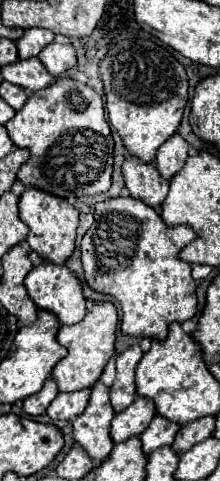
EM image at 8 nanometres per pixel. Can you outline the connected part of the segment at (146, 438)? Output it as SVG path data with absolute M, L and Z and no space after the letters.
M156 414L156 416L152 418L150 426L146 428L146 432L140 434L144 454L150 454L150 452L154 452L154 450L160 448L160 446L172 444L178 428L180 428L180 426L174 424L172 420L164 420L164 416Z

